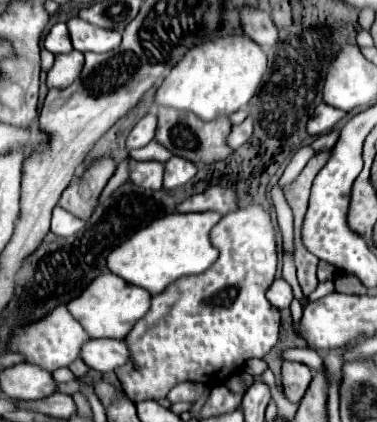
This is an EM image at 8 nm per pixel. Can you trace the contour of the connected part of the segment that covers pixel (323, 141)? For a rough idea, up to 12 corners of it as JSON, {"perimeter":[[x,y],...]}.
{"perimeter":[[330,131],[312,141],[314,155],[330,151],[338,139],[338,131]]}

